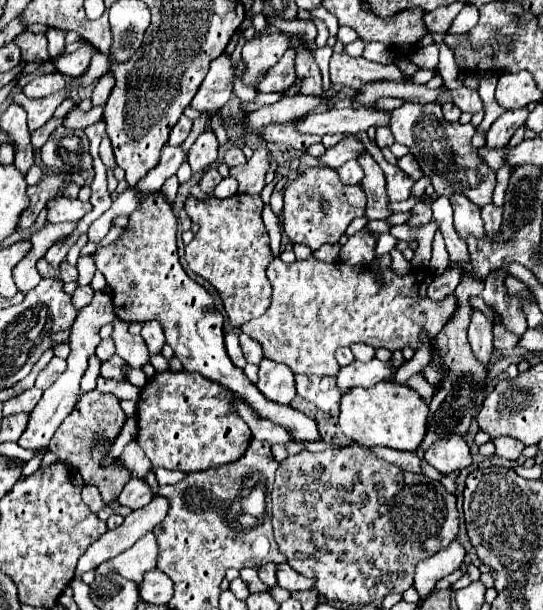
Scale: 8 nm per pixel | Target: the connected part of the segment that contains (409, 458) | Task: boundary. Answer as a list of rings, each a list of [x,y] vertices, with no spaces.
[[[370,448],[370,452],[376,458],[388,460],[390,464],[396,464],[396,466],[402,466],[408,472],[422,472],[418,456],[414,452],[398,452],[398,450],[390,450],[390,448]]]

